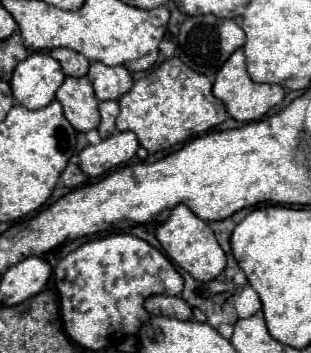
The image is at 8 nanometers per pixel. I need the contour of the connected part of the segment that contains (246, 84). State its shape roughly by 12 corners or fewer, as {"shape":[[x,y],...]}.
{"shape":[[240,48],[218,70],[212,94],[238,122],[284,100],[278,84],[250,80]]}

